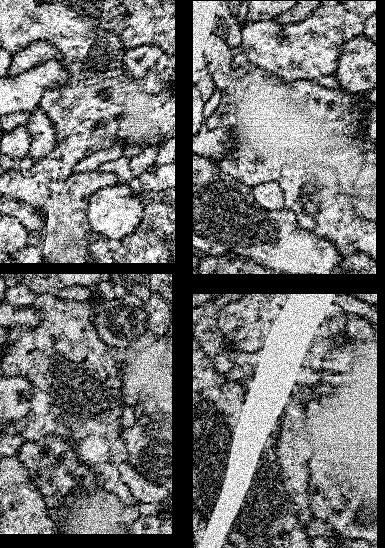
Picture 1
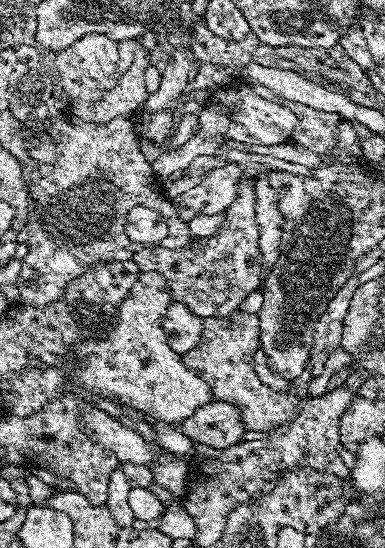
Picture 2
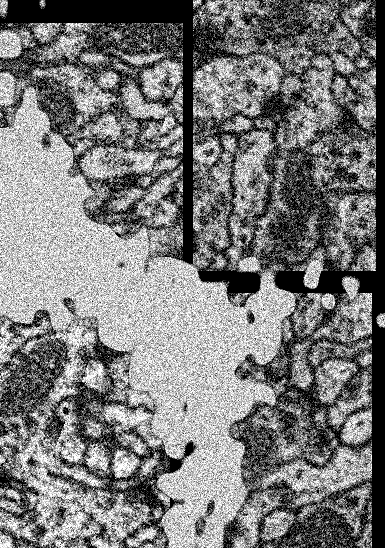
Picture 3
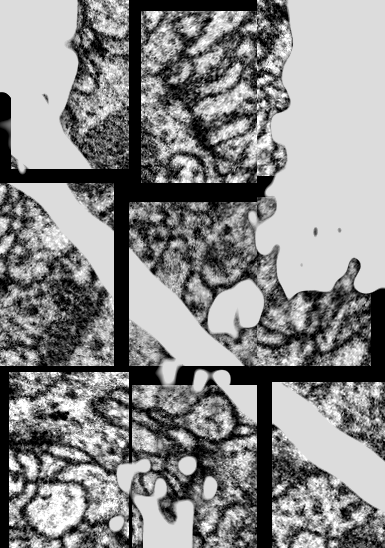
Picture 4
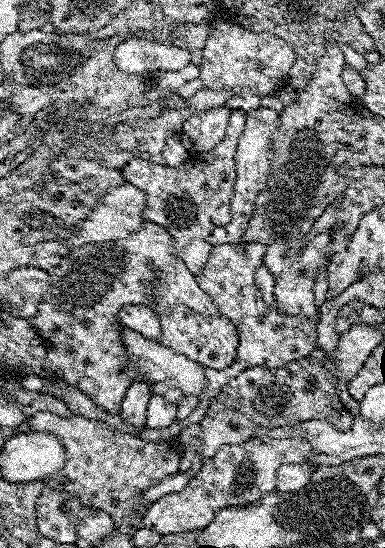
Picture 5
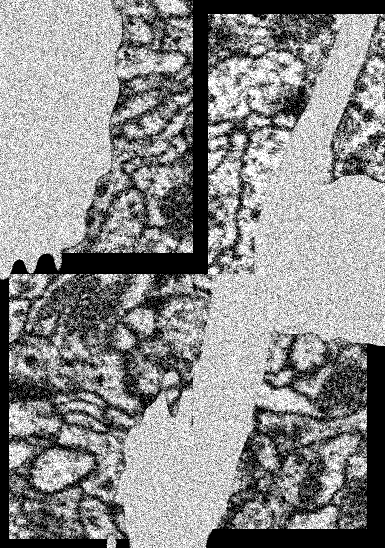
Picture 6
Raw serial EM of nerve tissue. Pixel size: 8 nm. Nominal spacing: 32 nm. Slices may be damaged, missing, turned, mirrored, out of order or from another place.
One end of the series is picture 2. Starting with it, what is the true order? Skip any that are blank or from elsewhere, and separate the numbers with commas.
2, 4, 1, 5, 3, 6

